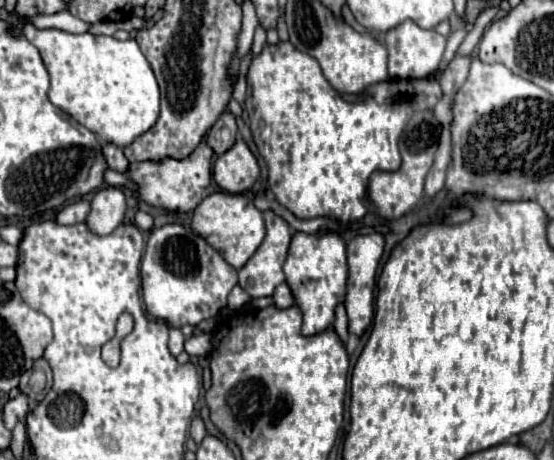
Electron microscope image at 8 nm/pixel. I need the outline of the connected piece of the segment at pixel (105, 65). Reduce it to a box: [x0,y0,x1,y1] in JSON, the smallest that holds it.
[23,25,161,147]

